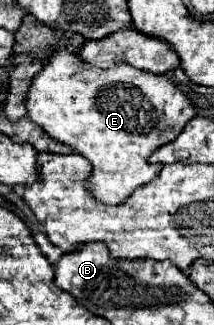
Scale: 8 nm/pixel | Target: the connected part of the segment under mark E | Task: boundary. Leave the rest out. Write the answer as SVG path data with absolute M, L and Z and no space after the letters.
M67 49L53 51L45 67L33 77L25 97L25 107L27 117L41 125L41 129L45 129L49 137L67 143L73 151L83 155L93 165L91 175L85 179L85 187L97 197L99 203L105 205L123 203L137 187L155 179L161 171L161 165L147 163L147 157L157 147L173 141L183 131L185 123L195 117L189 99L165 75L139 71L133 65L125 65L123 61L103 71L81 61L79 55Z

